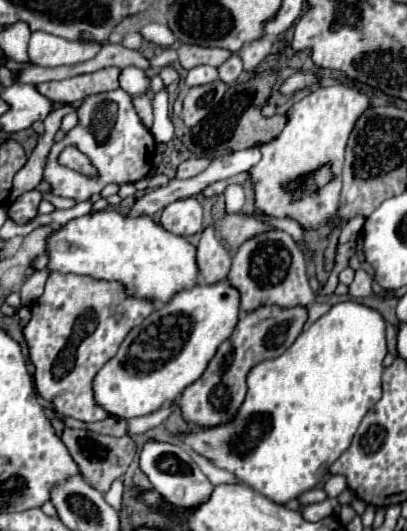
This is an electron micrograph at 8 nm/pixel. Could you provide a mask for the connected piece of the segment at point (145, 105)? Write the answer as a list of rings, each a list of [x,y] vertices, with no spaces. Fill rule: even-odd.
[[[132,96],[134,110],[138,112],[138,118],[146,128],[152,128],[154,114],[152,114],[152,98],[150,96]]]

